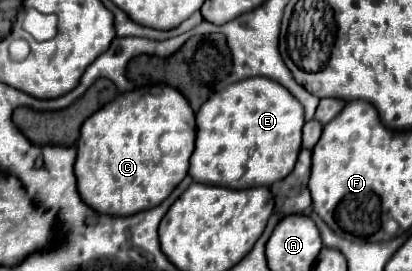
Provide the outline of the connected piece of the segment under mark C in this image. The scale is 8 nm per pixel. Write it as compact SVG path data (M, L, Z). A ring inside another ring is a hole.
M157 83L117 95L81 127L77 187L87 205L107 215L133 215L159 205L181 183L195 145L195 113L183 93Z

